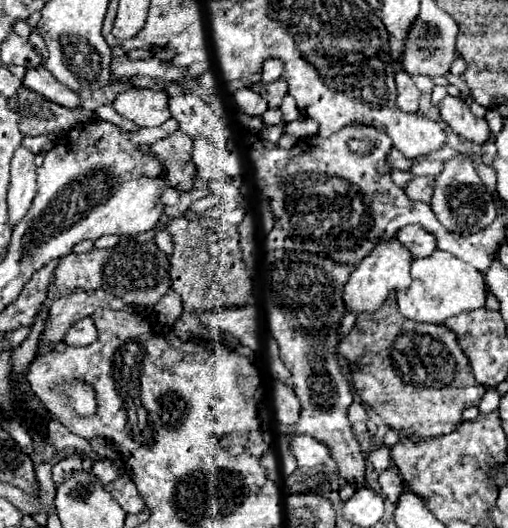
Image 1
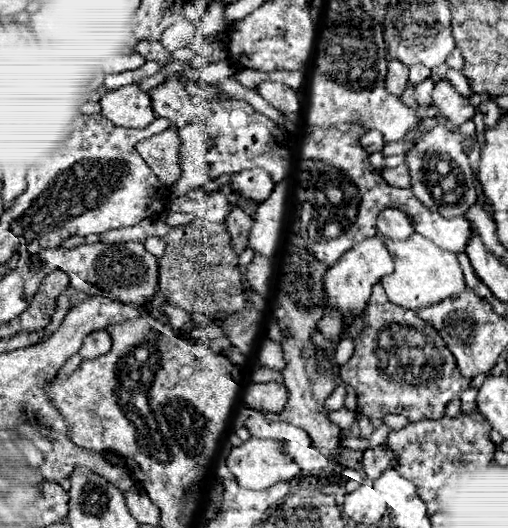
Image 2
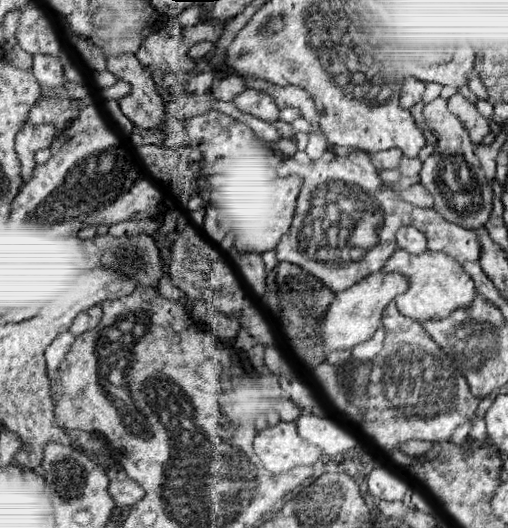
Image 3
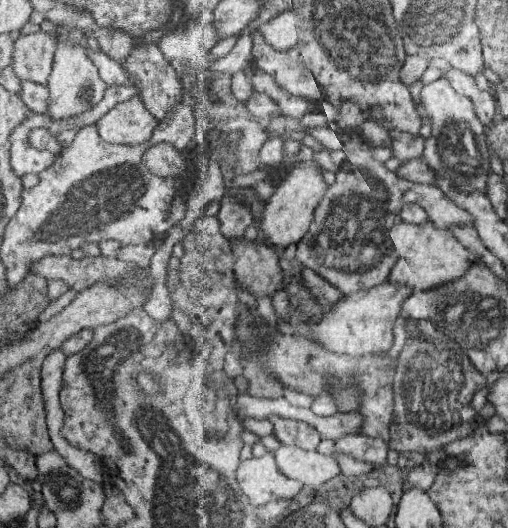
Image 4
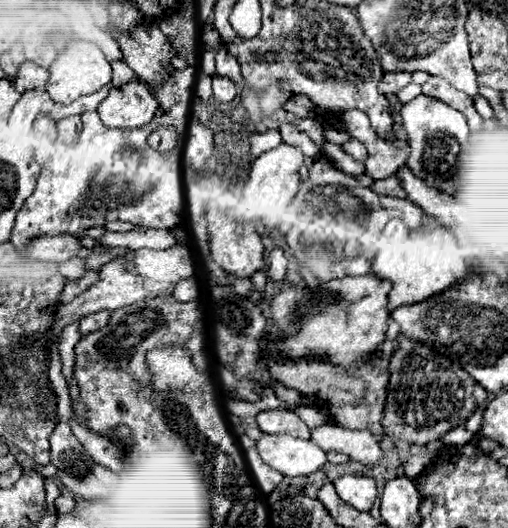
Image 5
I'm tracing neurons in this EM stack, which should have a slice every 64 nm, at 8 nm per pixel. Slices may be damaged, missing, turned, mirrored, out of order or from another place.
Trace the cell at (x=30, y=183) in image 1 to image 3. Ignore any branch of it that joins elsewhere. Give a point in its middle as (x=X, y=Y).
(x=33, y=138)

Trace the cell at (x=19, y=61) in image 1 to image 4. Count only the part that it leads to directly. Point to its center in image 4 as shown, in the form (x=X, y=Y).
(x=33, y=55)

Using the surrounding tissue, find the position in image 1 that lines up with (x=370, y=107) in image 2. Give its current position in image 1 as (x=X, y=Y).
(x=380, y=120)

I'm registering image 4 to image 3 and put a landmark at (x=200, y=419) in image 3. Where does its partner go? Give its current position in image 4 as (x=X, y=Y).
(x=188, y=447)

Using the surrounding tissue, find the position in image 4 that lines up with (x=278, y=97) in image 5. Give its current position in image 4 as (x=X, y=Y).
(x=313, y=109)

